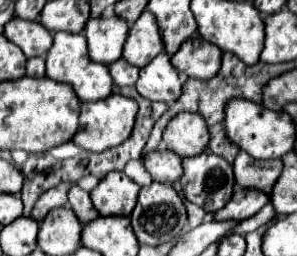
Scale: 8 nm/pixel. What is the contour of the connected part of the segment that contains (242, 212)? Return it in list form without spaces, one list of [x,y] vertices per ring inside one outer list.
[[[235,187],[235,193],[231,201],[215,213],[215,219],[227,221],[227,219],[249,219],[253,217],[263,205],[269,203],[269,195],[261,195],[261,191],[245,191],[243,187]]]

